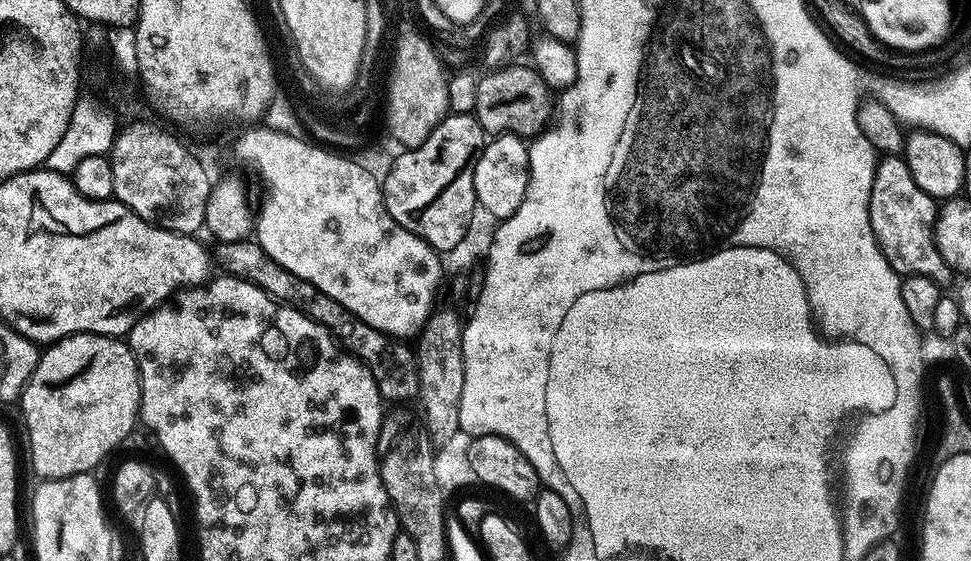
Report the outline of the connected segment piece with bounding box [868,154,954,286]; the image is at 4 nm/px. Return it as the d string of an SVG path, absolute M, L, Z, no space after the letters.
M884 154L879 157L874 174L874 182L870 190L870 226L874 230L874 238L890 266L901 277L928 276L935 284L947 286L954 279L954 273L936 245L937 201L932 199L918 182L914 182L914 174L910 174L908 164L900 154Z

